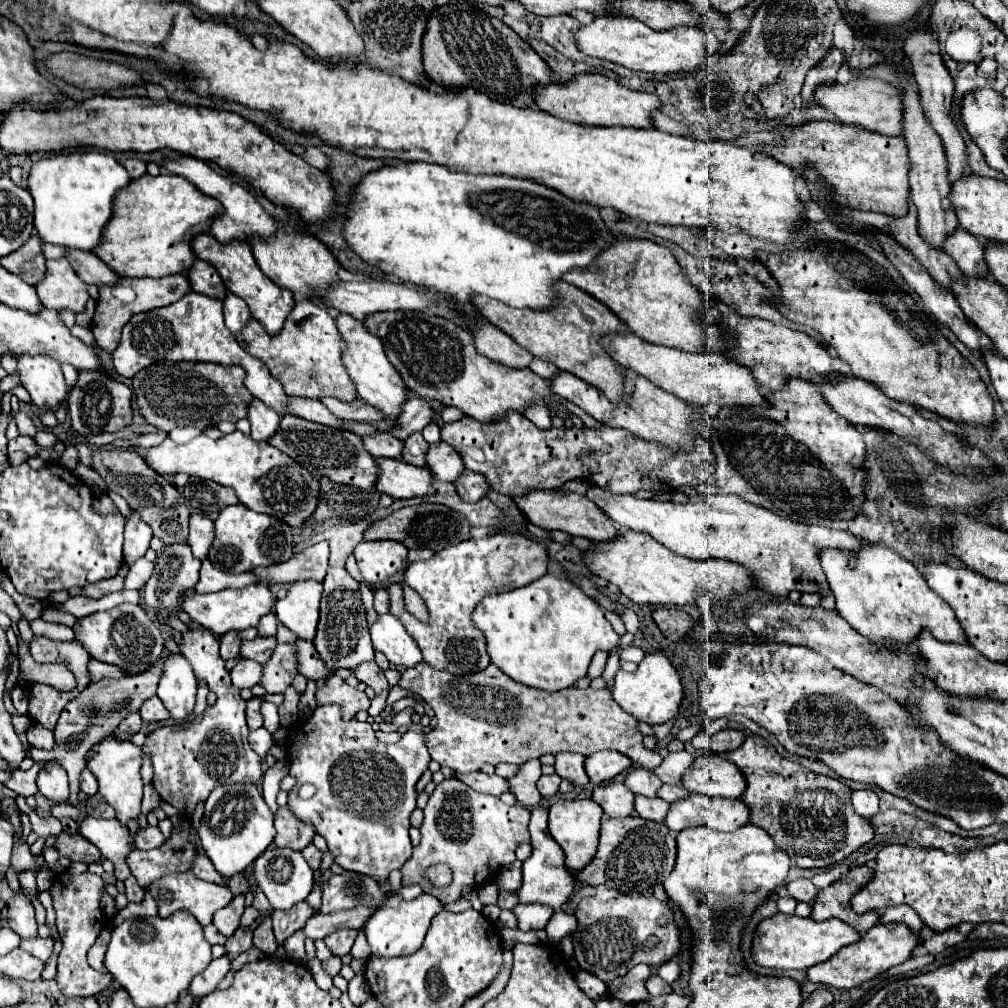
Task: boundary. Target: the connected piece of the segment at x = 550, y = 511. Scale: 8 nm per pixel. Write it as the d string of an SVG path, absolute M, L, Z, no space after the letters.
M529 490L529 494L523 494L521 498L513 498L513 502L517 504L517 508L525 514L529 522L545 530L563 530L571 536L583 536L595 542L617 536L617 528L613 526L613 522L605 514L601 514L601 510L597 510L597 506L587 496L581 496L575 492Z

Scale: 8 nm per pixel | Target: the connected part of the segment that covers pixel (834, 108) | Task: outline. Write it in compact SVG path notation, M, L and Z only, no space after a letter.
M853 78L847 84L831 82L821 84L815 90L815 102L825 108L827 112L835 114L843 124L859 124L869 132L879 132L885 136L901 134L901 118L903 118L903 104L901 104L901 90L877 80L877 78Z

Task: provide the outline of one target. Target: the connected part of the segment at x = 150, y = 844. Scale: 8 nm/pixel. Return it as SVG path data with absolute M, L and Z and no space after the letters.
M147 826L135 834L135 848L139 848L139 850L157 848L163 842L165 842L165 838L163 838L159 826Z

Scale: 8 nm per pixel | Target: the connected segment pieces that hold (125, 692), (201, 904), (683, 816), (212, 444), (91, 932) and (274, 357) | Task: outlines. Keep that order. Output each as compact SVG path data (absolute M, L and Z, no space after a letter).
M163 652L163 656L143 674L137 676L129 676L129 678L119 678L119 680L101 680L101 682L93 682L89 684L77 698L73 698L73 702L69 702L63 710L61 716L57 720L55 726L55 746L51 750L31 750L31 758L37 760L55 760L59 762L67 774L69 774L70 796L69 804L77 806L81 810L81 818L77 818L77 824L81 824L87 816L85 810L85 802L79 800L79 778L81 772L85 770L85 754L93 748L93 744L97 744L99 740L103 740L105 736L113 734L115 728L119 726L119 722L131 714L131 712L139 712L141 704L155 696L157 684L159 684L159 676L161 676L161 666L165 662L169 652Z
M173 872L173 874L167 874L167 876L159 878L157 882L149 884L147 890L153 894L161 918L167 918L167 916L171 916L177 910L189 910L197 918L197 922L201 926L211 924L213 912L219 910L219 908L225 908L233 900L233 894L229 892L229 888L225 888L221 884L213 884L213 882L199 880L191 872L179 872L179 874Z
M689 794L681 802L673 802L665 824L673 834L687 826L709 826L715 830L737 830L749 822L749 808L741 800L729 798L705 798L703 794Z
M235 430L217 440L199 434L191 442L177 444L169 438L163 444L147 450L147 464L161 476L173 476L185 472L189 476L199 476L205 480L215 480L221 486L235 490L241 504L247 508L279 518L291 528L303 526L309 516L317 510L321 484L313 474L297 464L293 458L273 448L269 442L255 442L251 436Z
M61 872L55 876L53 884L49 886L53 908L57 912L57 928L59 928L61 942L63 942L63 948L59 952L55 980L59 984L59 990L67 998L95 996L101 990L105 990L113 980L111 974L101 974L87 964L87 950L93 946L93 942L99 936L99 932L103 930L103 922L105 922L105 916L99 906L103 886L105 884L103 884L101 876L95 876L91 872L85 872L85 874Z
M299 298L293 306L293 312L285 320L285 326L275 336L267 334L265 328L255 318L251 318L249 326L245 326L245 330L241 330L235 340L251 356L265 362L273 378L281 382L289 396L301 396L309 400L333 396L345 402L357 398L353 380L349 378L347 368L341 362L345 342L341 342L343 338L337 332L333 316L317 302L305 302L305 298Z

